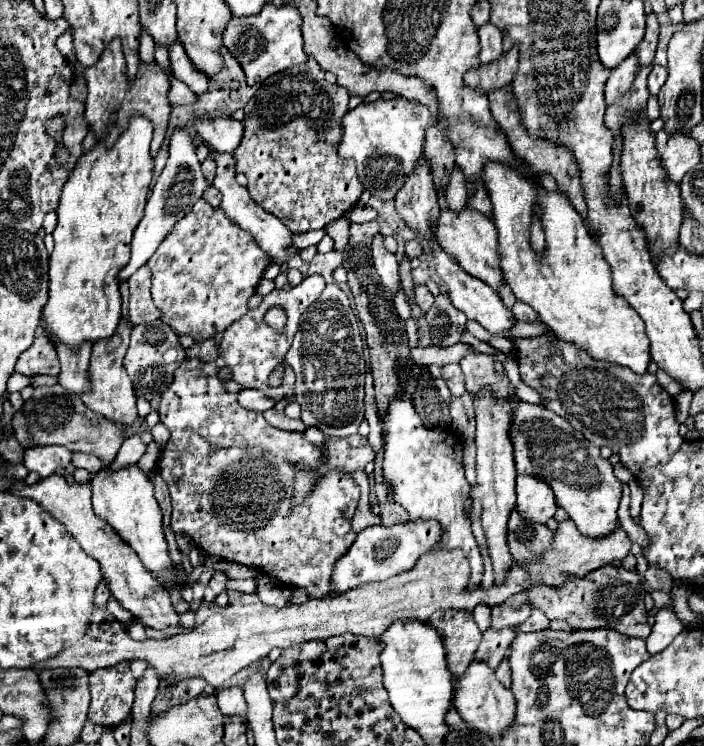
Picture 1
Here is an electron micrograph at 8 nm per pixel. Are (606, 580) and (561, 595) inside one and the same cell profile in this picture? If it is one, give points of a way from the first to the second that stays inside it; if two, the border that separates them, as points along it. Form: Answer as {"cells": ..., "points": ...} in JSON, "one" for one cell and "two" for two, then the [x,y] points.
{"cells":"one","points":[[598,585],[585,586],[575,596]]}

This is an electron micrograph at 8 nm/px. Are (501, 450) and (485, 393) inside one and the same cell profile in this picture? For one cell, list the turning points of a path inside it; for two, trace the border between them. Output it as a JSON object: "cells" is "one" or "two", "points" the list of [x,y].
{"cells":"one","points":[[492,445]]}

